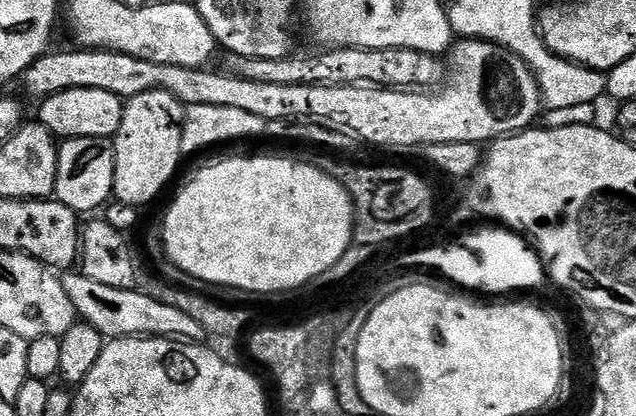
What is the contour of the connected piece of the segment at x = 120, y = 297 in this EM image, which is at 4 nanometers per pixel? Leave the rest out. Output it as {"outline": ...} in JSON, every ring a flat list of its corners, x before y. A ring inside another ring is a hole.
{"outline":[[79,270,64,271,61,281,65,294,69,296,69,302,73,302,76,317,82,323,93,326,93,330,100,332,107,340,145,335,180,338,190,343,204,343,208,339,205,328,189,314,157,302,150,293,138,289,117,290,113,286,105,286,94,278,84,276]]}

